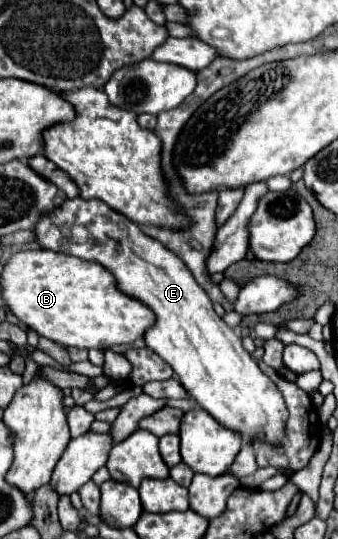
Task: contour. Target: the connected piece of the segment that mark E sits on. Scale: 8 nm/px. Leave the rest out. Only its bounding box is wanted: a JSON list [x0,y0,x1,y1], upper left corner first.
[33,197,287,443]

